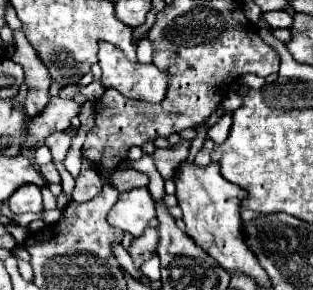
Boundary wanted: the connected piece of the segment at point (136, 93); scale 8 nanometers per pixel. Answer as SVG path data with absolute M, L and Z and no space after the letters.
M100 42L98 64L102 66L102 84L116 88L124 96L160 102L166 96L170 74L154 64L130 62L110 42Z

